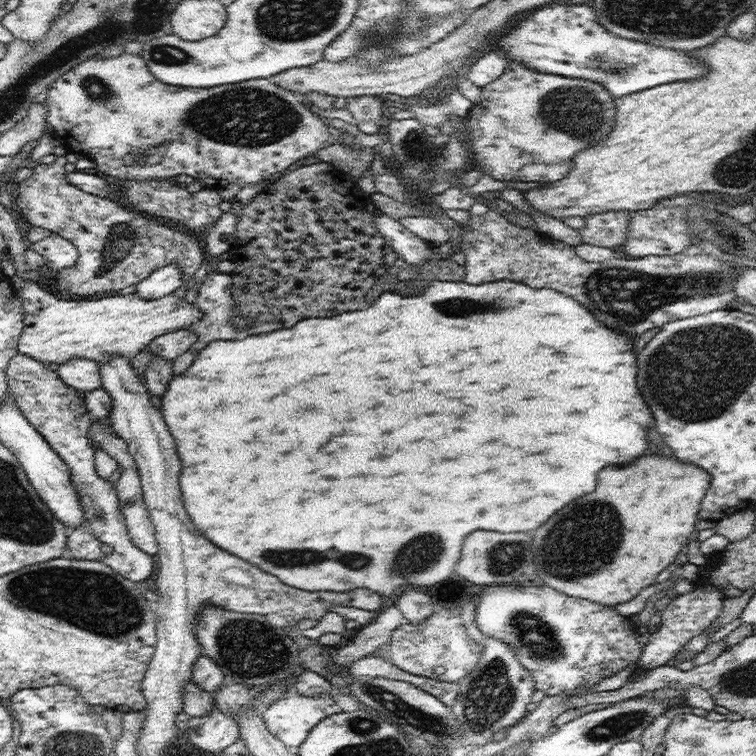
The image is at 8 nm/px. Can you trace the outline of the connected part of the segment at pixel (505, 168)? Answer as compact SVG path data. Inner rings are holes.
M512 59L500 78L481 88L480 100L471 104L466 131L462 135L469 143L476 167L496 180L558 182L570 172L576 152L606 140L617 113L614 99L603 84L536 72Z

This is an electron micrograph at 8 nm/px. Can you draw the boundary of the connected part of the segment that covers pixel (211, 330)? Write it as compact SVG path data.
M215 271L214 273L208 274L204 282L195 288L194 293L191 295L191 300L201 310L203 316L201 316L200 322L191 324L188 329L196 333L198 338L184 354L181 354L177 359L173 360L174 374L184 372L194 362L198 350L205 348L209 342L213 340L232 340L236 336L238 330L231 323L235 308L235 300L233 299L231 289L232 283L233 278L231 273Z

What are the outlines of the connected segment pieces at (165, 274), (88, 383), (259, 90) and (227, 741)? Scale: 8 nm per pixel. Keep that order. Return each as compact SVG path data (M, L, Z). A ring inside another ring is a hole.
M172 263L151 272L150 276L138 282L135 292L146 300L152 300L172 294L182 284L182 269L178 263Z
M74 357L62 363L57 373L68 386L79 392L91 391L102 386L99 366L95 360Z
M124 51L118 56L95 55L81 62L62 74L49 89L46 121L52 126L51 132L68 151L92 159L99 174L118 176L118 168L126 167L126 176L120 176L121 179L140 179L140 174L150 172L150 176L146 176L147 179L172 180L174 176L187 174L208 188L221 187L228 182L256 184L324 148L330 135L328 127L316 113L305 107L299 95L278 87L271 78L246 80L210 88L182 88L157 80L140 54L132 55ZM160 144L166 146L166 152L162 154L158 164L150 166L147 160L144 160L129 166L122 161L132 150L143 155L144 150L158 148Z
M216 707L207 715L190 718L187 729L190 742L208 753L222 753L241 738L239 722Z

